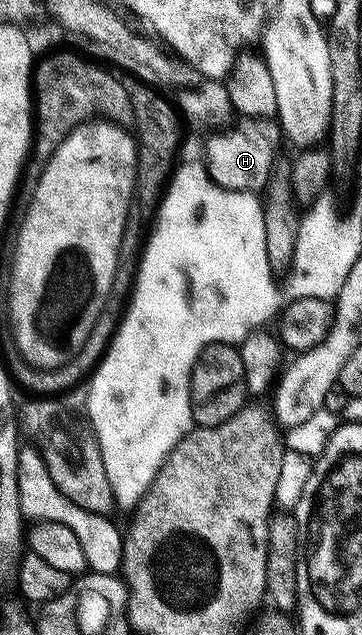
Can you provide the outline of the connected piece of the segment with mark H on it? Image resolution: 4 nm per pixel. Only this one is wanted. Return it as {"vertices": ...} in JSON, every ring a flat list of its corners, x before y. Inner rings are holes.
{"vertices":[[240,117,237,122,233,129,224,129,205,143,203,164,212,182,223,189,263,190,276,160,275,148,282,141,282,130,275,120,263,117]]}

